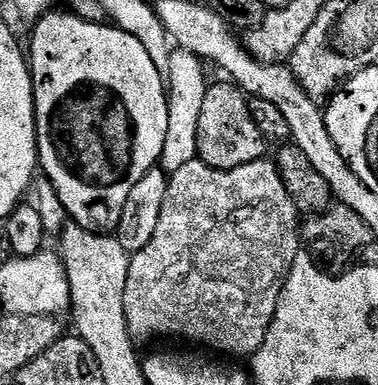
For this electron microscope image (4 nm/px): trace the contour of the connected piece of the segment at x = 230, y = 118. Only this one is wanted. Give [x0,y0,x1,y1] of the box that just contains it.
[197,83,265,170]

